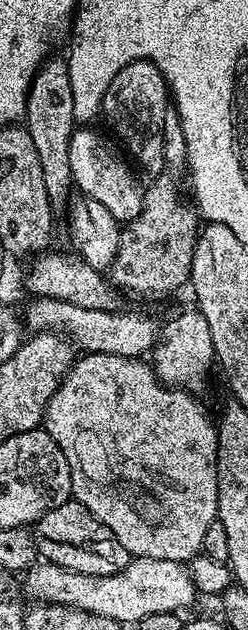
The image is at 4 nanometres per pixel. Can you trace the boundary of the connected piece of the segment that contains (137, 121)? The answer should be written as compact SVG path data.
M146 59L130 62L118 71L102 98L101 114L120 139L119 144L127 156L150 177L159 176L165 170L164 116L170 106L166 79L154 63Z

